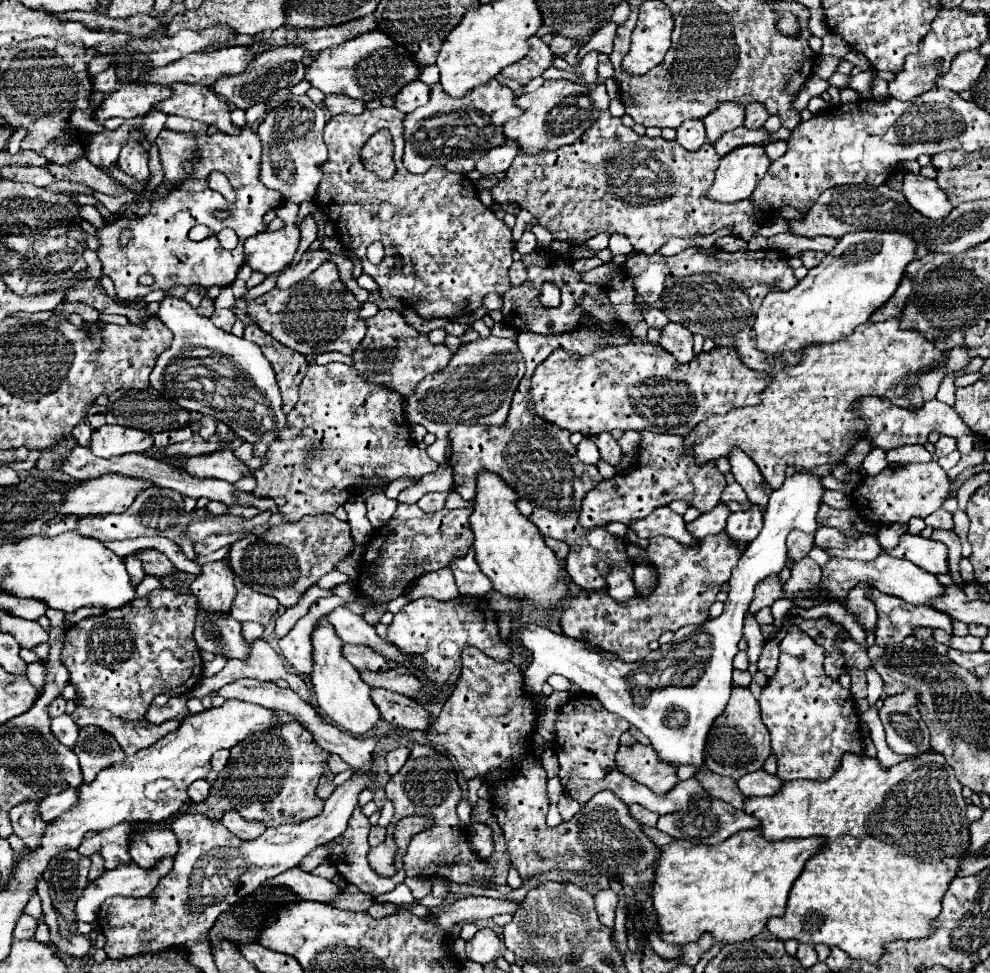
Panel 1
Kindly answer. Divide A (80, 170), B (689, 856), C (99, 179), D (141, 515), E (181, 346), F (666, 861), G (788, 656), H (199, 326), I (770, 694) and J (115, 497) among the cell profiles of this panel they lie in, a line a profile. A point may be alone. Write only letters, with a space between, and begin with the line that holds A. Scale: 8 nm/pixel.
A C
B F
D
E H
G I
J

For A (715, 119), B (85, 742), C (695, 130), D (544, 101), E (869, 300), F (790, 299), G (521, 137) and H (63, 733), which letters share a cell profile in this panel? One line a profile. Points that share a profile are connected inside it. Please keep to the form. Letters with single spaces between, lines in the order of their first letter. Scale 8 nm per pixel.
A
B
C
D G
E F
H

